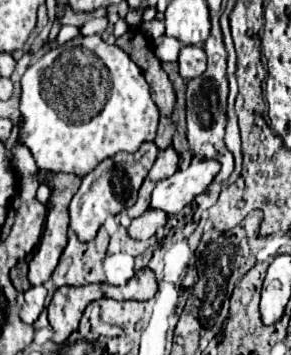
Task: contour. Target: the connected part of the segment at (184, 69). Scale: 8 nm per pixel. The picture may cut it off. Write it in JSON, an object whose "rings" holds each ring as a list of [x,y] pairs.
{"rings":[[[183,47],[181,53],[179,53],[179,73],[185,81],[191,81],[199,75],[203,75],[205,71],[205,63],[207,63],[207,57],[205,57],[205,51],[201,47]]]}

